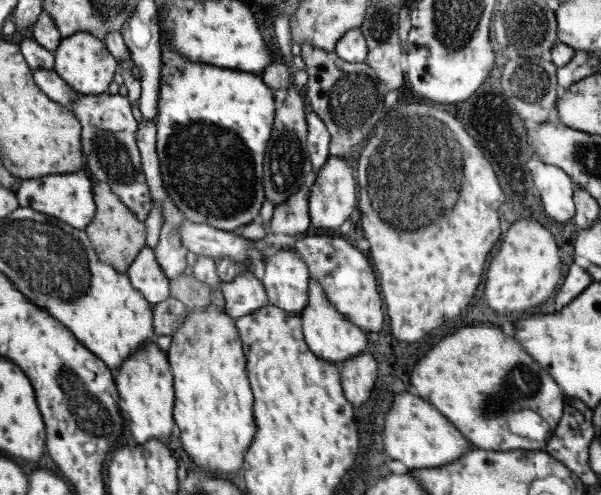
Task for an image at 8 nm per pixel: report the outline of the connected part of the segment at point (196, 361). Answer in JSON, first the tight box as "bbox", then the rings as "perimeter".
{"bbox":[166,303,255,479],"perimeter":[[[210,303],[202,307],[202,310],[186,311],[180,326],[170,335],[169,348],[166,350],[174,391],[172,417],[179,429],[182,448],[195,465],[203,469],[213,469],[209,473],[217,473],[227,479],[230,478],[225,475],[241,467],[243,461],[241,453],[245,453],[255,433],[253,413],[251,413],[253,399],[247,383],[246,359],[234,320],[226,314],[224,308]]]}

